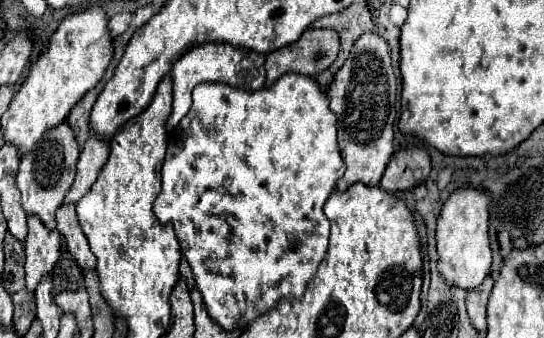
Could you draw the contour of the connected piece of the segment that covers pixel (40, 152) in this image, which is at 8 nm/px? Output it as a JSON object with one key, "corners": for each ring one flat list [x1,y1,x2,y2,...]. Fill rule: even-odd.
{"corners":[[67,121,45,131,45,137,39,139,37,147,21,157,17,187,21,189,21,205,27,215,37,215,47,225,47,229,55,229,55,211,63,203,65,193,73,185,75,179,75,163,79,157,79,145,75,133]]}

